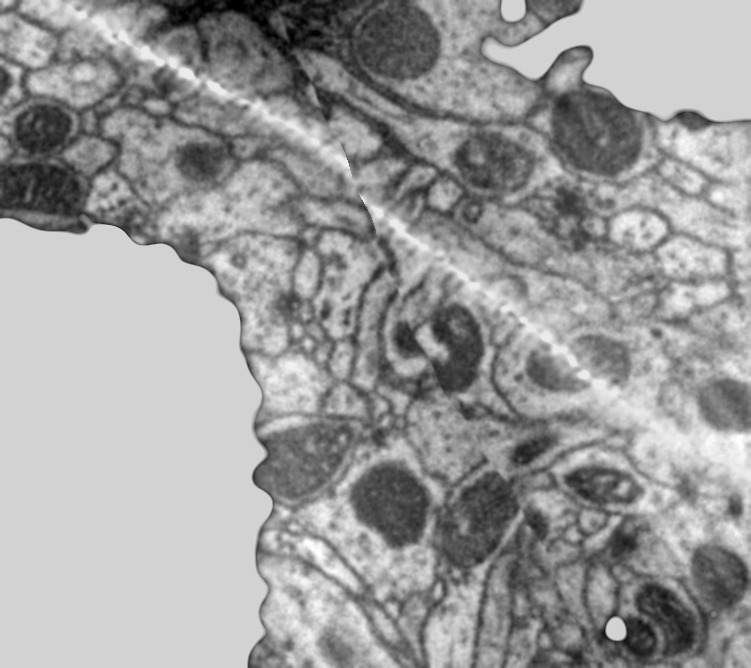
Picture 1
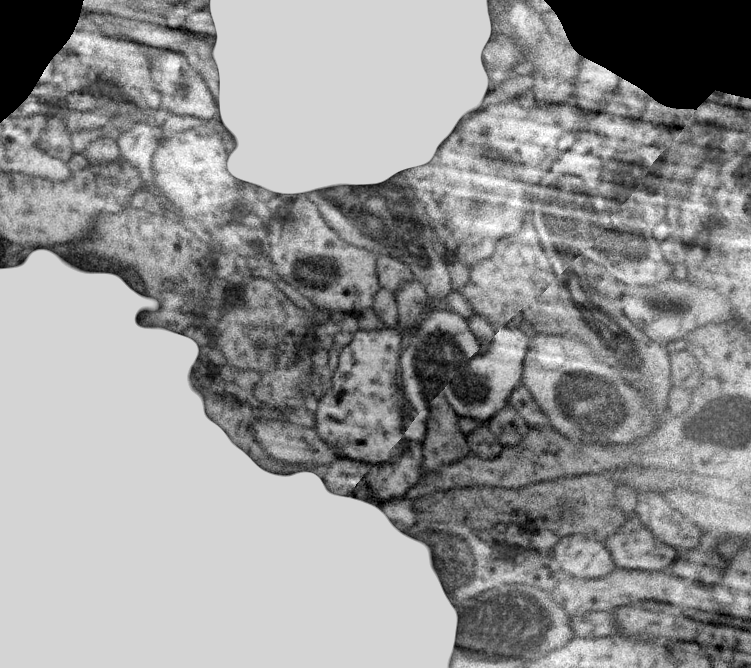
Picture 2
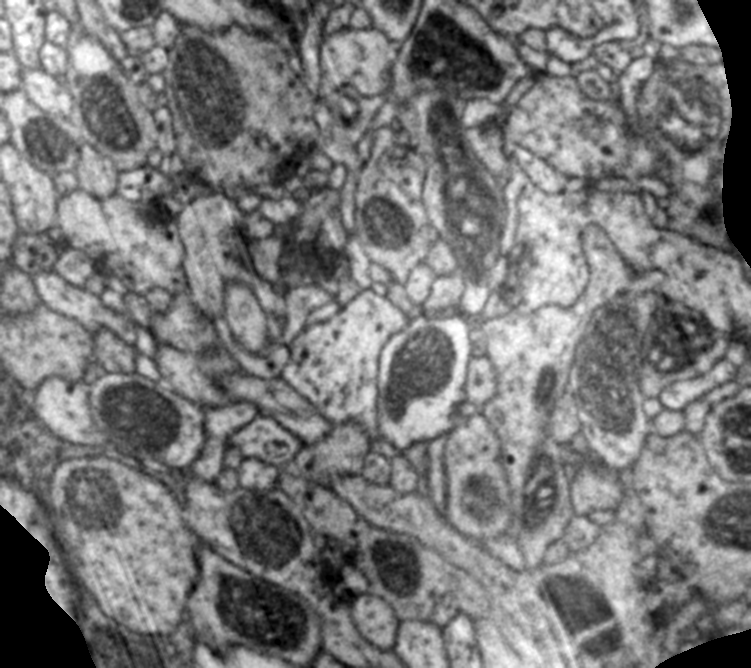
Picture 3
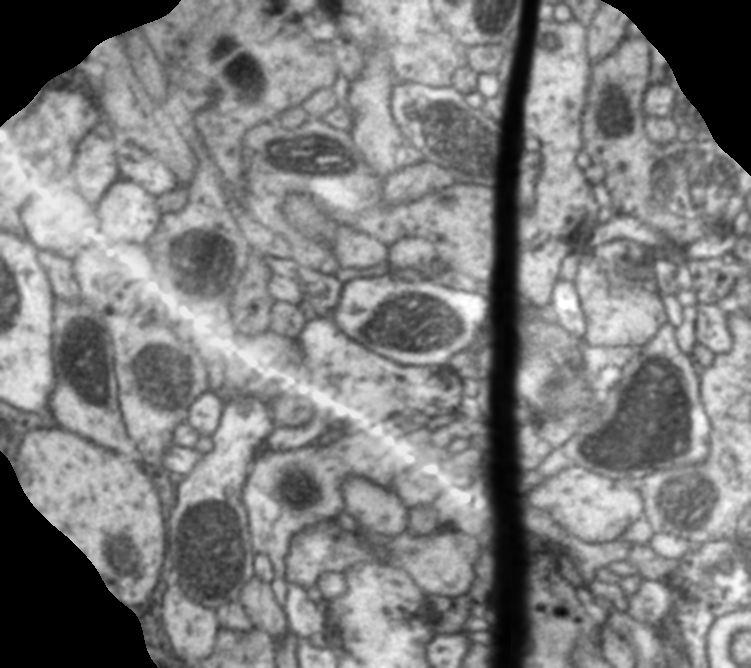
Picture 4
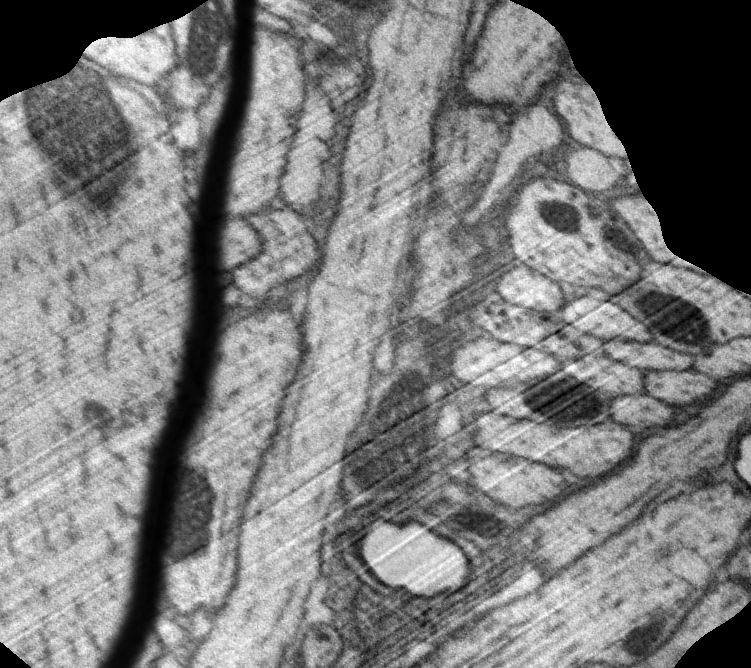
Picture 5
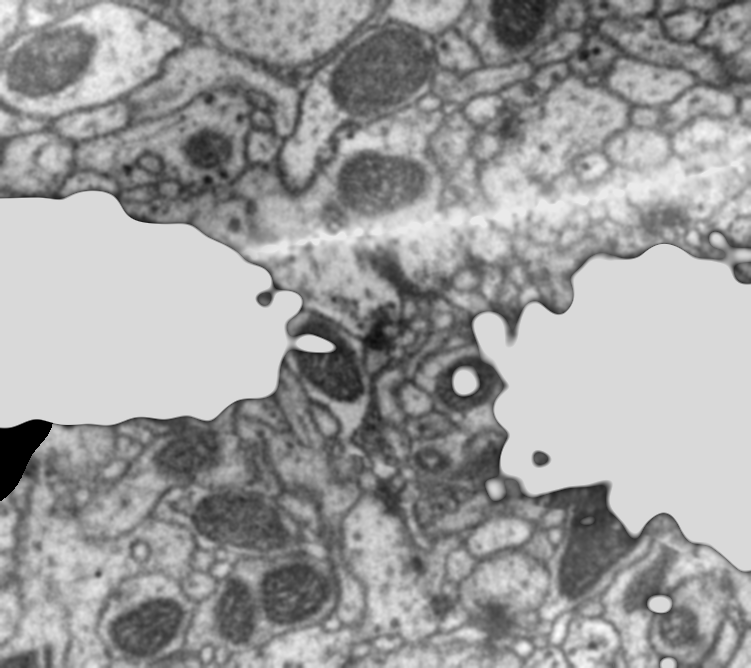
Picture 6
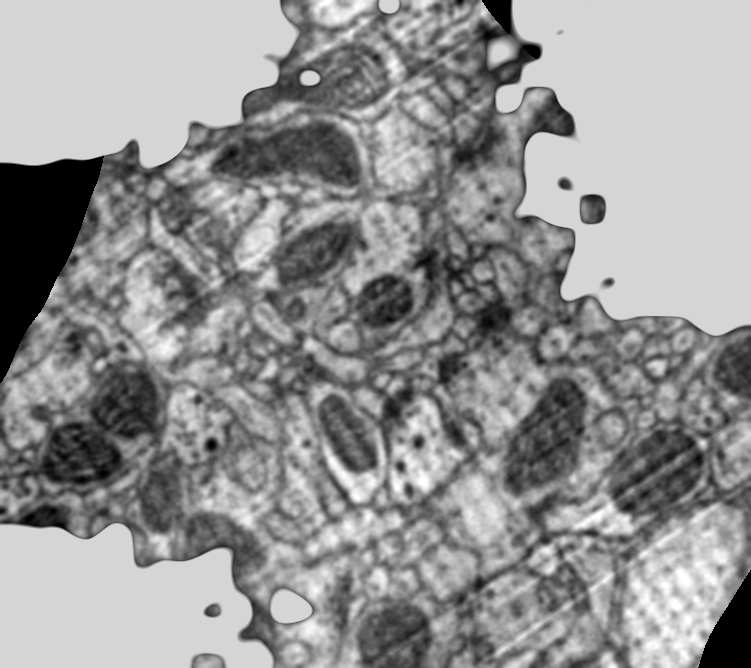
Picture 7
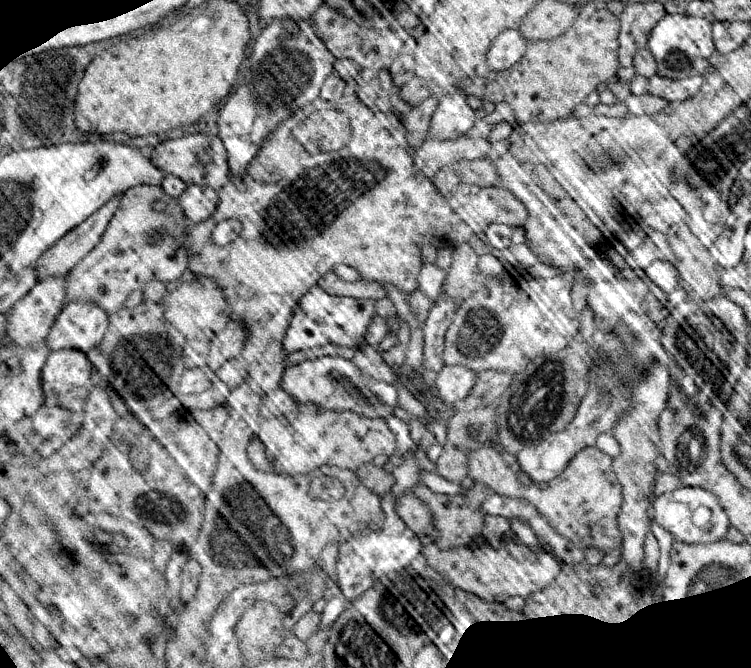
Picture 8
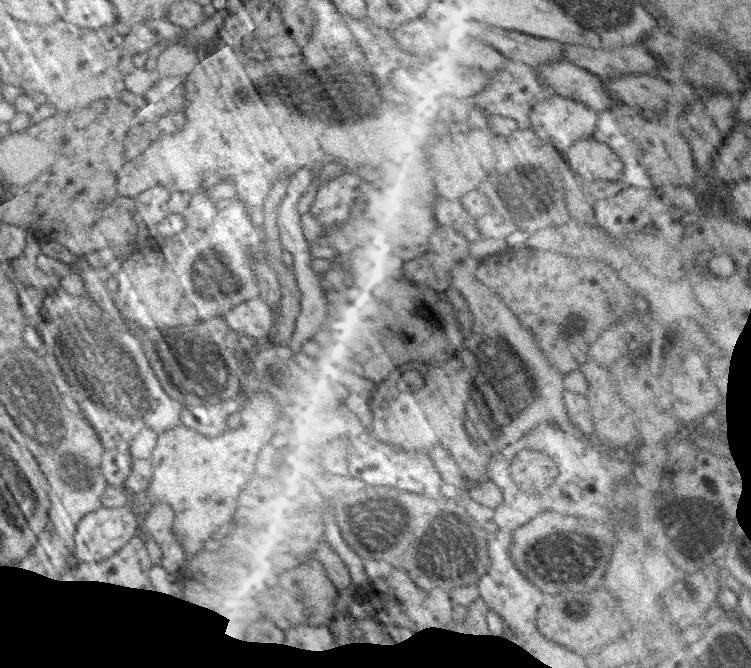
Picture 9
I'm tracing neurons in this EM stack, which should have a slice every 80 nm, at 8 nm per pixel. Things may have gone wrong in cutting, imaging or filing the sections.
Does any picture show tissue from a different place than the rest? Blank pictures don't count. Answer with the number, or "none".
5

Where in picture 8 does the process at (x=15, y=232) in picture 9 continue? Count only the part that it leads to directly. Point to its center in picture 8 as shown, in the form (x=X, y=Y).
(x=663, y=215)

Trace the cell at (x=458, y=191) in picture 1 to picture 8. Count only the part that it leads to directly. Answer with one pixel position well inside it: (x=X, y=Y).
(x=200, y=202)

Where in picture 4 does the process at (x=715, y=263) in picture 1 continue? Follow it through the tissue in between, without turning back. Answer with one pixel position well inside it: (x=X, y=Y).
(x=129, y=211)

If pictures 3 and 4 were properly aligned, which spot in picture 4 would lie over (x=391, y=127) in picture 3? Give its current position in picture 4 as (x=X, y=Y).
(x=549, y=450)

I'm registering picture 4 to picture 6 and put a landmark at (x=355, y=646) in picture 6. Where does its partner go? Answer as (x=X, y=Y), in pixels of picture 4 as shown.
(x=570, y=144)

